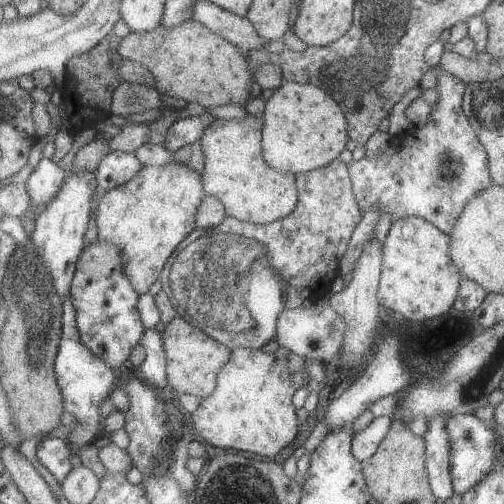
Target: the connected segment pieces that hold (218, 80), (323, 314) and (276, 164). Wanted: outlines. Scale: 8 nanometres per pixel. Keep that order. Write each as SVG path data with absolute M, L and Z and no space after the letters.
M195 18L175 28L161 24L148 33L131 30L122 39L119 51L124 59L141 63L151 71L156 78L155 86L165 97L197 102L205 109L229 103L243 107L253 98L251 83L254 78L247 62L249 55Z
M326 299L322 305L313 303L308 308L297 306L296 308L285 309L278 320L276 340L279 346L288 348L306 359L312 358L330 362L333 356L342 352L341 348L344 345L347 329L346 318L338 313Z
M285 81L265 102L264 157L278 171L296 174L320 169L348 148L348 118L340 103L314 84Z

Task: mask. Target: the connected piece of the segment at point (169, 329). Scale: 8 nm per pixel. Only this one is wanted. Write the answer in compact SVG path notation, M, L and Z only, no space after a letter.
M180 315L166 325L163 333L170 388L179 394L191 393L202 399L213 394L218 385L218 374L231 360L232 350Z

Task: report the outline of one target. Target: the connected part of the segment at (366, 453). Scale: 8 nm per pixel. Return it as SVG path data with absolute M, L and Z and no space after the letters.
M389 415L377 417L367 428L354 436L352 451L357 460L365 462L379 450L381 443L388 437L394 421Z

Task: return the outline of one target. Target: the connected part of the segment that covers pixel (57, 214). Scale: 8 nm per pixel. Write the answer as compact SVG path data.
M86 171L73 174L69 172L68 179L60 193L35 220L35 230L31 234L33 244L36 244L38 256L47 265L64 302L72 294L72 284L78 269L78 262L88 244L86 234L93 216L92 210L97 190L100 188L96 172Z

